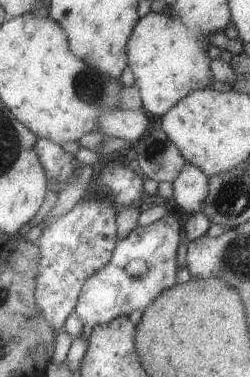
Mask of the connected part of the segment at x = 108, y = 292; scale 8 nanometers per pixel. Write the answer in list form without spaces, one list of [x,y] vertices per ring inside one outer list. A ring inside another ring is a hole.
[[[175,210],[159,220],[132,229],[124,240],[115,240],[110,260],[82,285],[73,311],[82,324],[93,327],[133,310],[143,311],[163,290],[176,283],[176,246],[182,238],[182,216]]]

